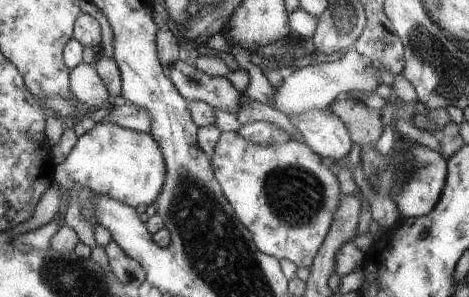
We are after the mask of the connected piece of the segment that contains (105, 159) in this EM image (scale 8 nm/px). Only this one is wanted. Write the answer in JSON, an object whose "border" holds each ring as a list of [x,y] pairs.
{"border":[[[103,120],[78,137],[67,159],[57,164],[56,171],[55,183],[65,187],[69,194],[73,183],[79,183],[99,195],[111,197],[136,208],[139,205],[153,204],[161,195],[168,168],[163,150],[151,133],[139,133]]]}

